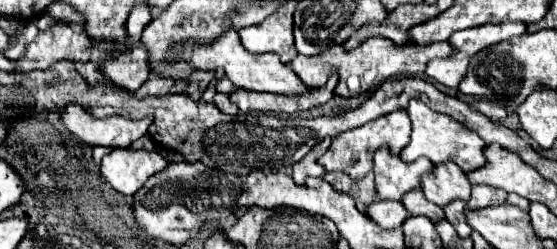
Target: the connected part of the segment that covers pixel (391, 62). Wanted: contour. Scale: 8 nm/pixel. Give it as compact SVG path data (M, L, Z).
M378 38L378 42L370 40L360 44L354 50L346 51L343 45L331 46L328 50L324 50L314 58L306 58L306 56L298 56L294 62L290 62L290 68L296 72L296 76L308 86L308 88L318 88L326 84L326 78L330 76L330 70L336 69L340 74L340 82L336 86L336 94L338 96L358 96L364 92L374 90L380 82L398 76L398 74L408 74L408 76L424 76L426 64L434 58L450 58L454 56L456 50L450 42L432 42L426 46L418 46L418 44L406 44L406 46L396 46L392 44L388 38Z

